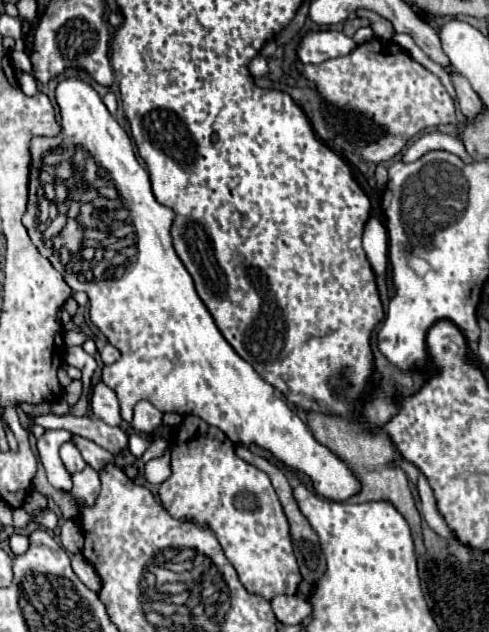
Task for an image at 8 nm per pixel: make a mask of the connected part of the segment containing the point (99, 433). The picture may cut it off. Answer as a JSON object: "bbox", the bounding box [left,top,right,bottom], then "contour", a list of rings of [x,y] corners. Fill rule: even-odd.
{"bbox":[35,413,127,455],"contour":[[[71,413],[67,415],[41,415],[35,417],[35,423],[45,427],[45,429],[67,429],[73,435],[85,437],[99,447],[111,451],[113,455],[123,453],[127,447],[127,435],[119,427],[111,427],[103,423],[101,419],[91,419],[91,417],[73,417]]]}

